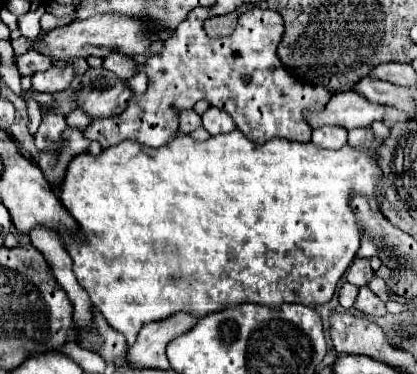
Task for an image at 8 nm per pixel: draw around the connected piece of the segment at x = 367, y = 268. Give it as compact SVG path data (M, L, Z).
M356 256L346 272L346 280L354 286L366 286L366 282L372 278L372 266L370 260L362 260L360 256Z

